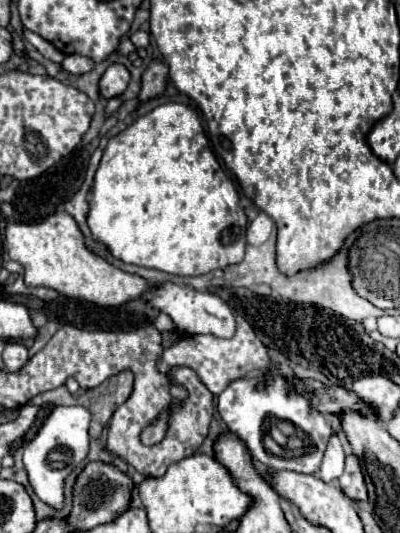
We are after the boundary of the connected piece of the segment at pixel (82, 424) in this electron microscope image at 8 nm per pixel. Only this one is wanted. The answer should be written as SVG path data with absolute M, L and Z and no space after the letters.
M79 405L55 407L47 417L47 421L43 423L43 427L39 429L37 437L25 447L23 465L27 471L29 483L37 493L37 497L51 509L63 509L65 479L89 453L89 435L87 435L89 421L91 421L91 415L85 407L79 407Z

